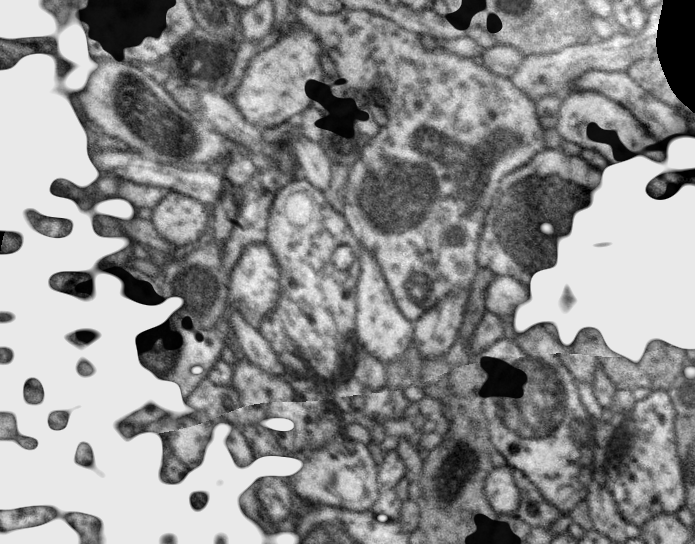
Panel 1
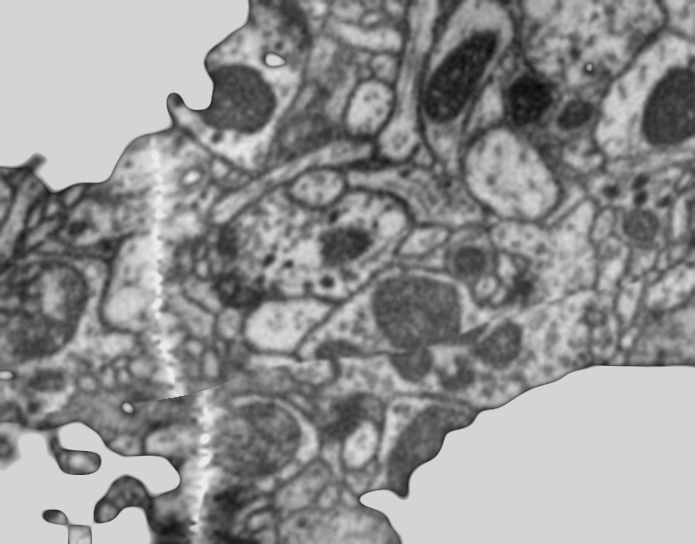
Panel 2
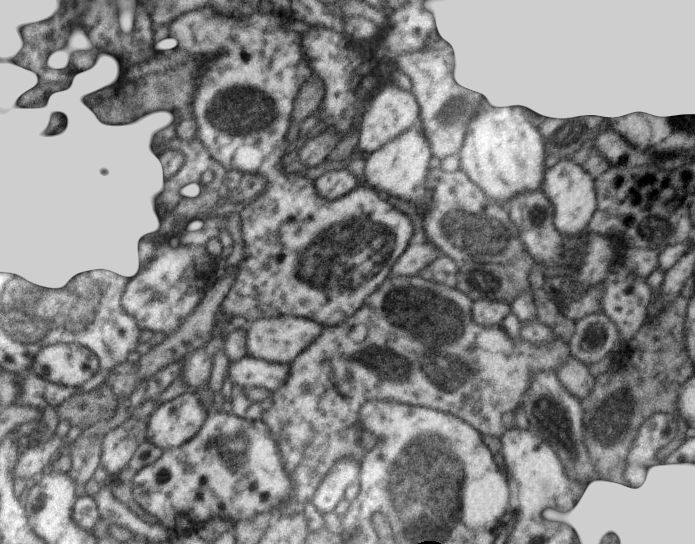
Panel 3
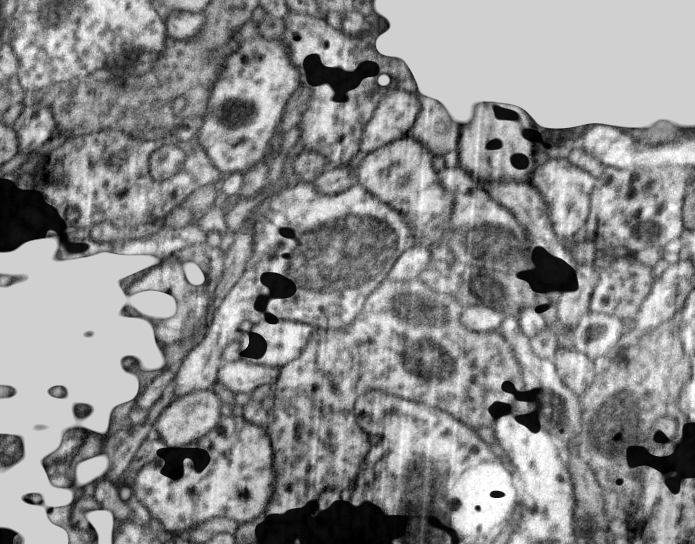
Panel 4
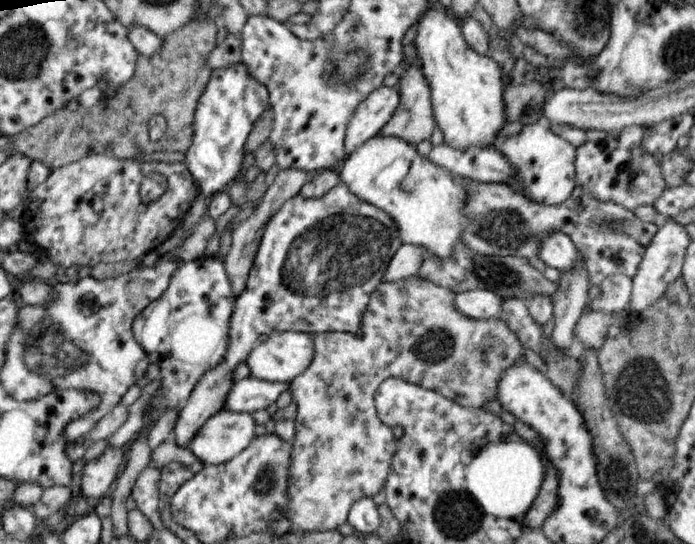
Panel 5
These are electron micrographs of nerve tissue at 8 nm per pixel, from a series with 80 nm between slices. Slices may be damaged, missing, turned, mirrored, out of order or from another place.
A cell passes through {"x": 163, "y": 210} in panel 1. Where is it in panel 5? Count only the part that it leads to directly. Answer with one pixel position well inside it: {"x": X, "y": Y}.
{"x": 378, "y": 107}

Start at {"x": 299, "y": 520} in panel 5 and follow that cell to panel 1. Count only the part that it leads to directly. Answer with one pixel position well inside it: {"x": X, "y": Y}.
{"x": 419, "y": 198}

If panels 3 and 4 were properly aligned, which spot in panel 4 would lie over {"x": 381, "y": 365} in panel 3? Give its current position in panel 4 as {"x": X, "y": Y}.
{"x": 381, "y": 365}

